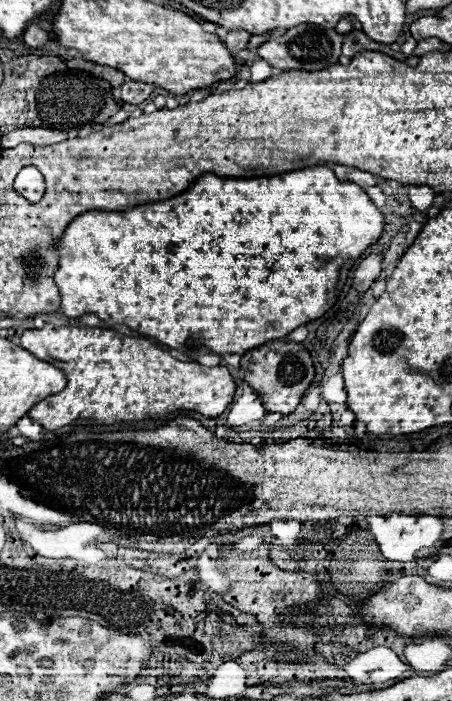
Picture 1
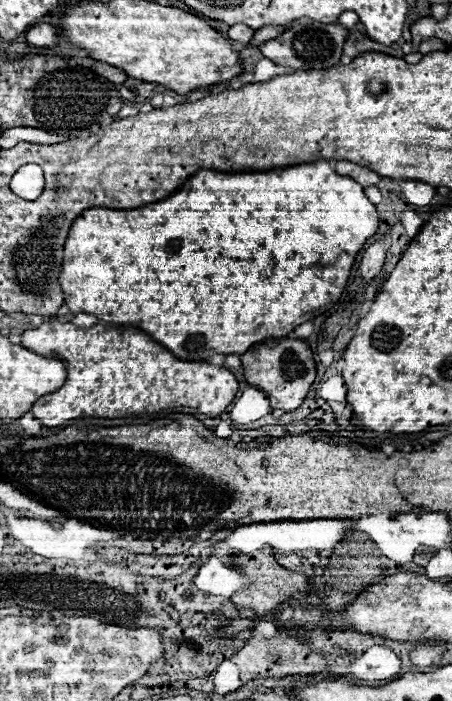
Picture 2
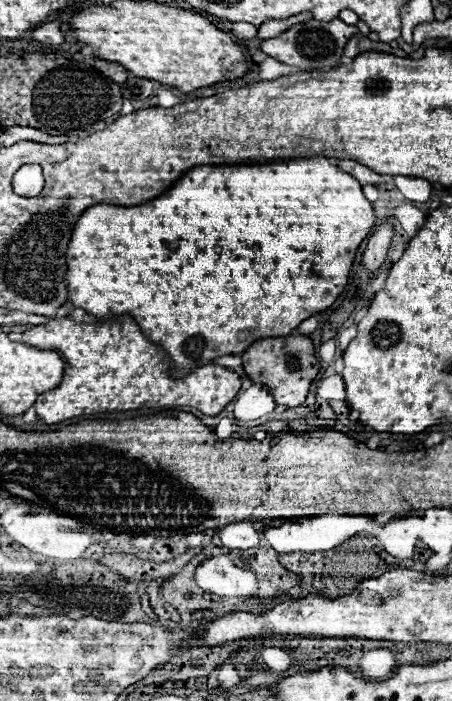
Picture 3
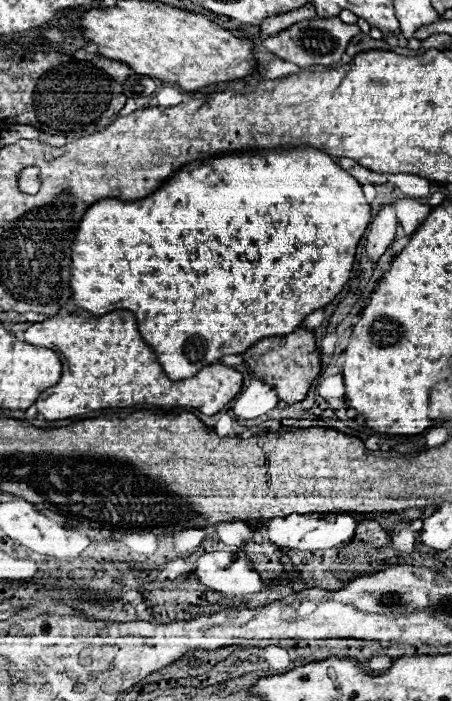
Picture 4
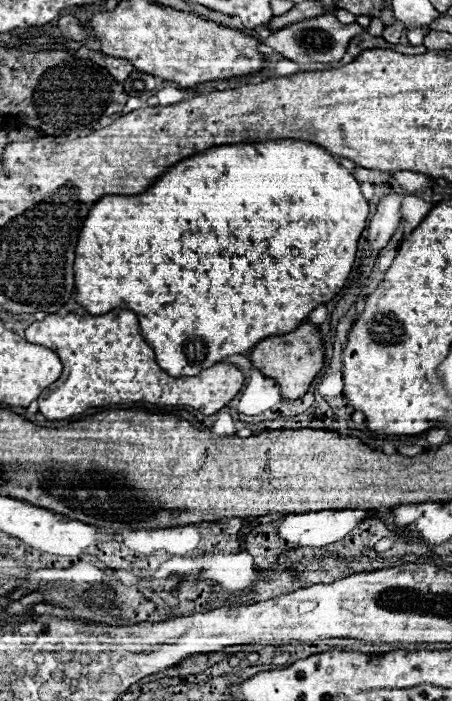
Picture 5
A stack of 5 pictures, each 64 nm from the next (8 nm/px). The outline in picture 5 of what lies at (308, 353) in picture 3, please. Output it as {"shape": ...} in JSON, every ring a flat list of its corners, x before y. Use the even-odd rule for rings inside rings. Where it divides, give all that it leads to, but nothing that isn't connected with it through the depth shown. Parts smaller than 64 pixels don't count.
{"shape":[[304,322,288,334,264,338,250,350,248,358,252,360,254,368,258,368,264,376,276,380,286,400,298,400,308,392,310,382,318,376,318,372,324,366,324,342,318,326]]}

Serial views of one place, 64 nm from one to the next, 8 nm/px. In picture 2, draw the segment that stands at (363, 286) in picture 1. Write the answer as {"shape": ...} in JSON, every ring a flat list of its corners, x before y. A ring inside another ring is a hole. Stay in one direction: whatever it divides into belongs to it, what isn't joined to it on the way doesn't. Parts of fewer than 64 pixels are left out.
{"shape":[[388,236,370,242,370,246,366,248,366,252,362,256,362,262,360,262,360,276,364,280,376,278,378,272,382,270,384,260,386,260,386,250,388,250,386,248,386,240,388,240]]}

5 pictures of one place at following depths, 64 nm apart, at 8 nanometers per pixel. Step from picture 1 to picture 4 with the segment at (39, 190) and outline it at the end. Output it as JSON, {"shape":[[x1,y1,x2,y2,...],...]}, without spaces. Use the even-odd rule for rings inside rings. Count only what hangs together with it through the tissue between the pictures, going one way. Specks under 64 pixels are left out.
{"shape":[[26,168,22,174,20,174,20,188,22,192,38,192,38,168]]}

